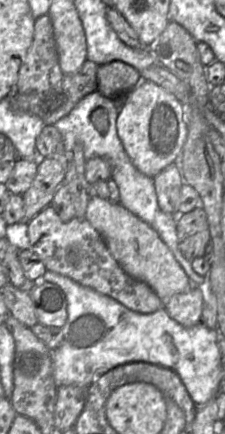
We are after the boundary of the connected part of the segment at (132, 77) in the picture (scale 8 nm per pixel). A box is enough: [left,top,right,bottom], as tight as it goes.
[97,60,141,99]

